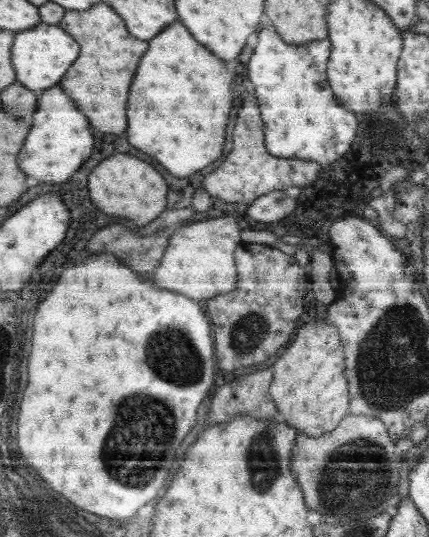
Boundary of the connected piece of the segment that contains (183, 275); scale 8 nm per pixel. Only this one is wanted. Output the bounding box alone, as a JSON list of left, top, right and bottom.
[150,217,242,301]

